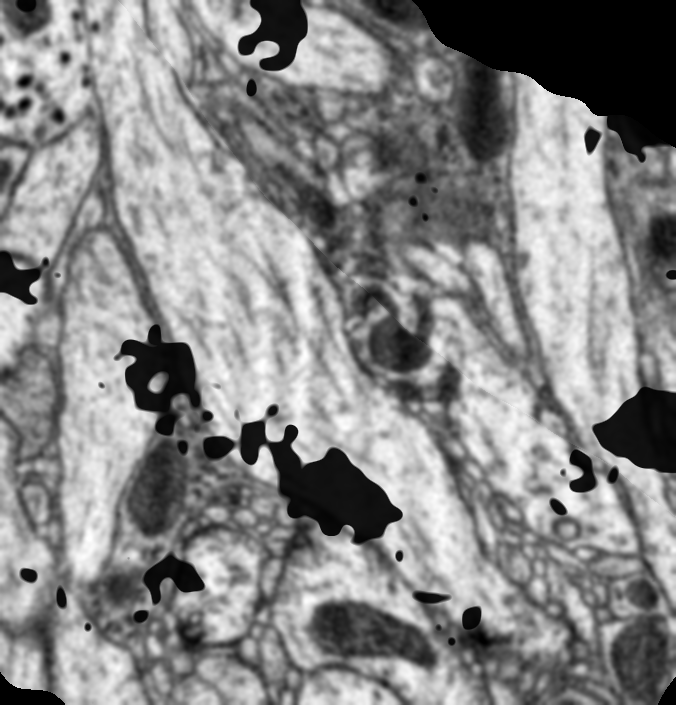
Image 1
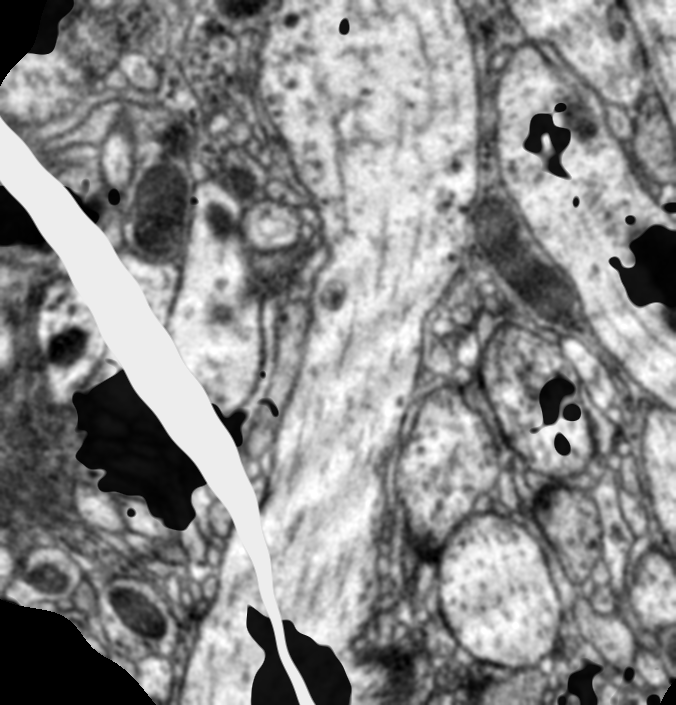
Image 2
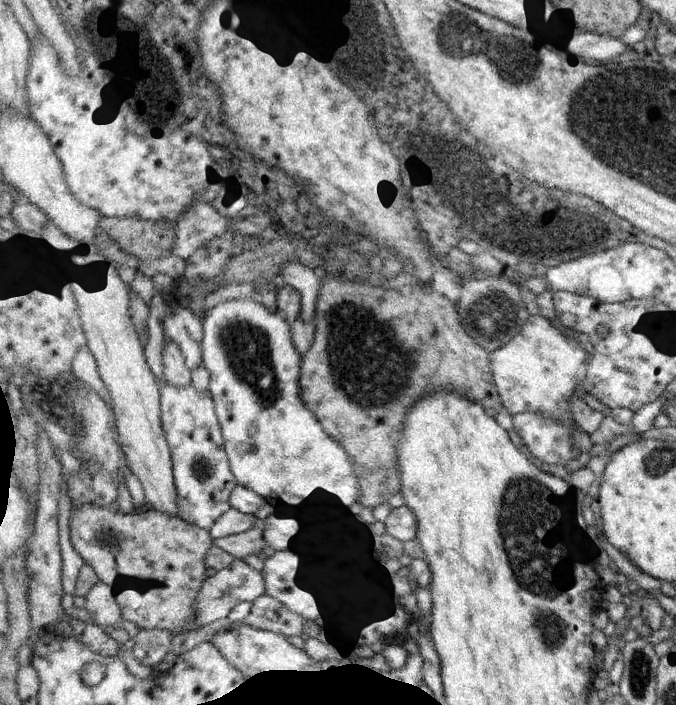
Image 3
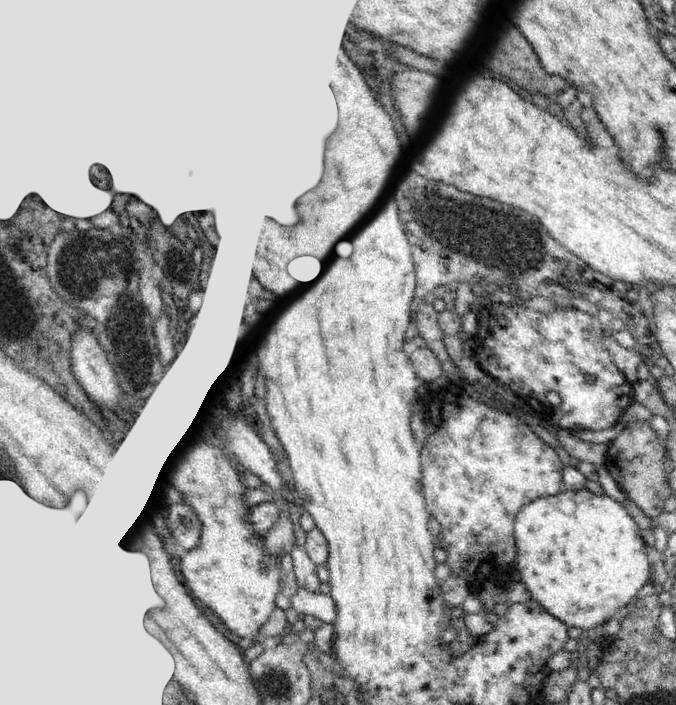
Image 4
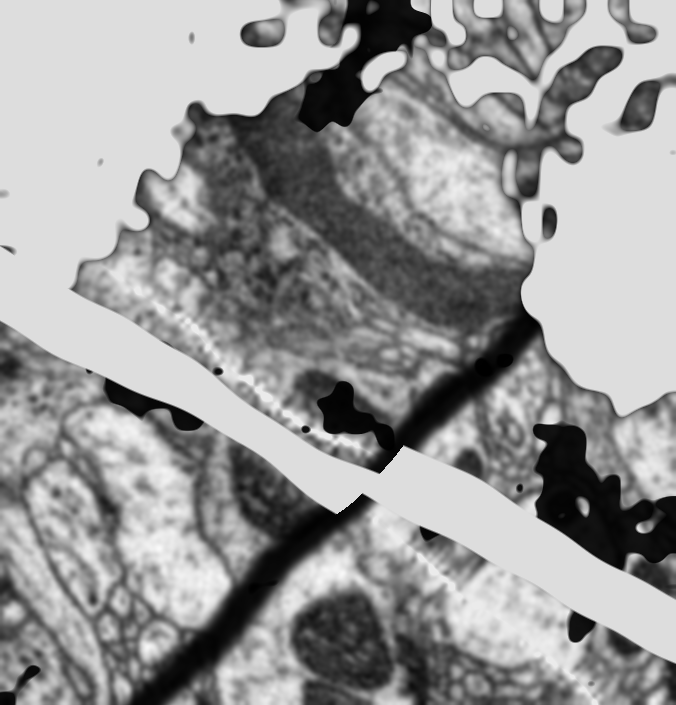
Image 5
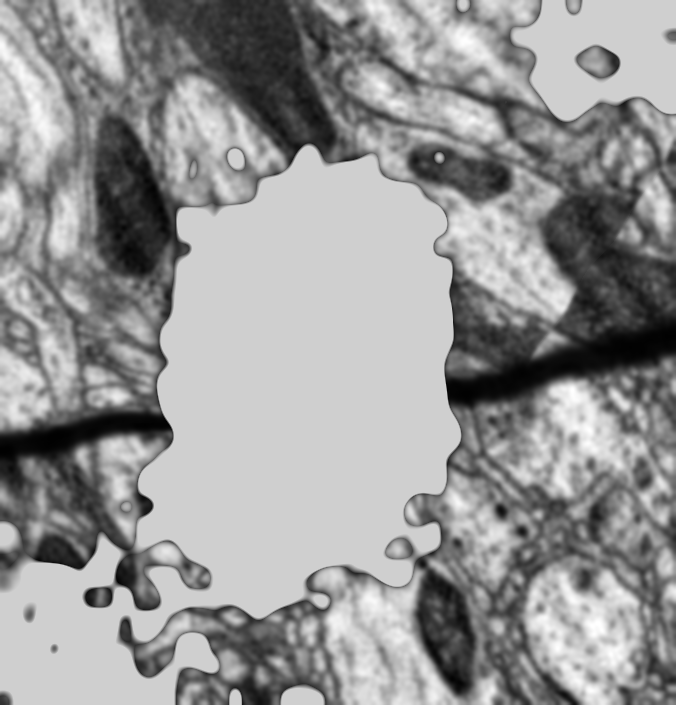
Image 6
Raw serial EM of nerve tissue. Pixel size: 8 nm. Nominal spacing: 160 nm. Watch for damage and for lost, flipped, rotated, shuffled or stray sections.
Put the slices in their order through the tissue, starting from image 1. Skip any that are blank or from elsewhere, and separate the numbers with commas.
1, 4, 2, 6, 3, 5

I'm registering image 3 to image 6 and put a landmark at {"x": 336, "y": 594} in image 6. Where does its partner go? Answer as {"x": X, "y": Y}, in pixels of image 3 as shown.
{"x": 421, "y": 492}

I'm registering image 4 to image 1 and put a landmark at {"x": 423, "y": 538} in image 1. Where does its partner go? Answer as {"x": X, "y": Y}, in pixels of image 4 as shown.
{"x": 355, "y": 461}

